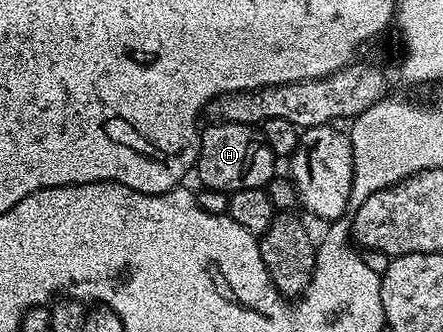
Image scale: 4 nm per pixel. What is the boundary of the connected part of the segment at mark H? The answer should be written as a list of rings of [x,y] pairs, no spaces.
[[[214,122],[209,129],[201,132],[201,149],[197,151],[195,176],[201,179],[202,189],[210,188],[226,194],[239,190],[251,190],[252,188],[265,188],[275,175],[273,163],[275,157],[272,150],[262,140],[261,133],[256,127],[247,124],[226,122]]]

